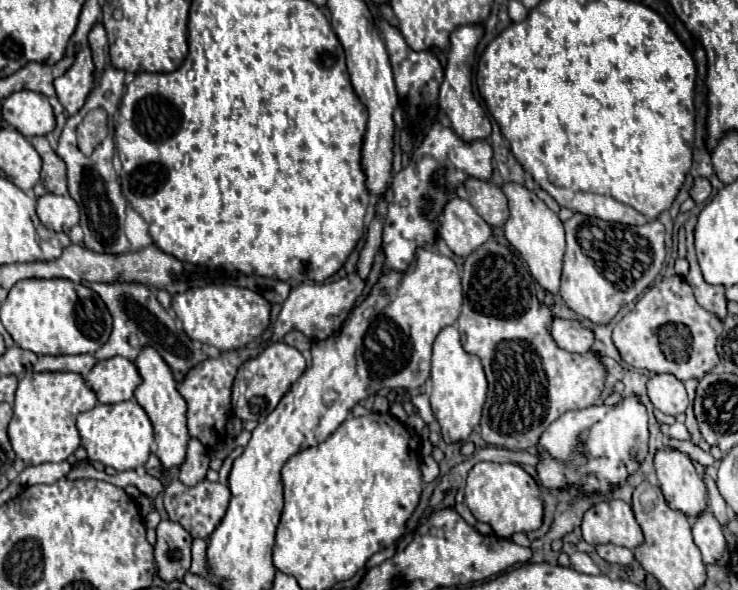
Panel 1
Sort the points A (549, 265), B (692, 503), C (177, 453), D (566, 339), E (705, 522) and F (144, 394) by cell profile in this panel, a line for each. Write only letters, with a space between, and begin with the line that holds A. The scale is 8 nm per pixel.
A
B
C F
D
E

